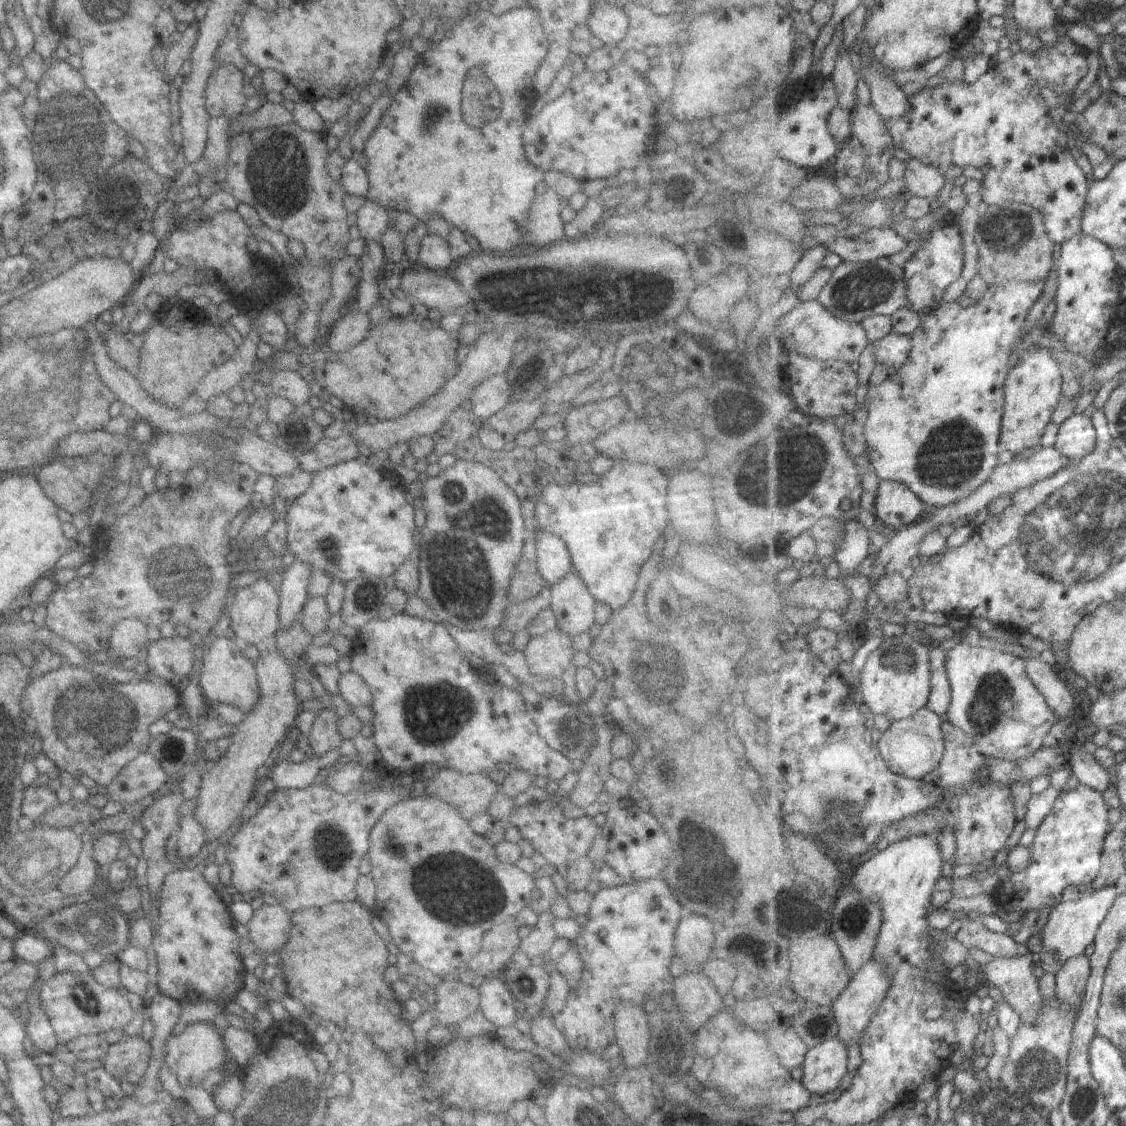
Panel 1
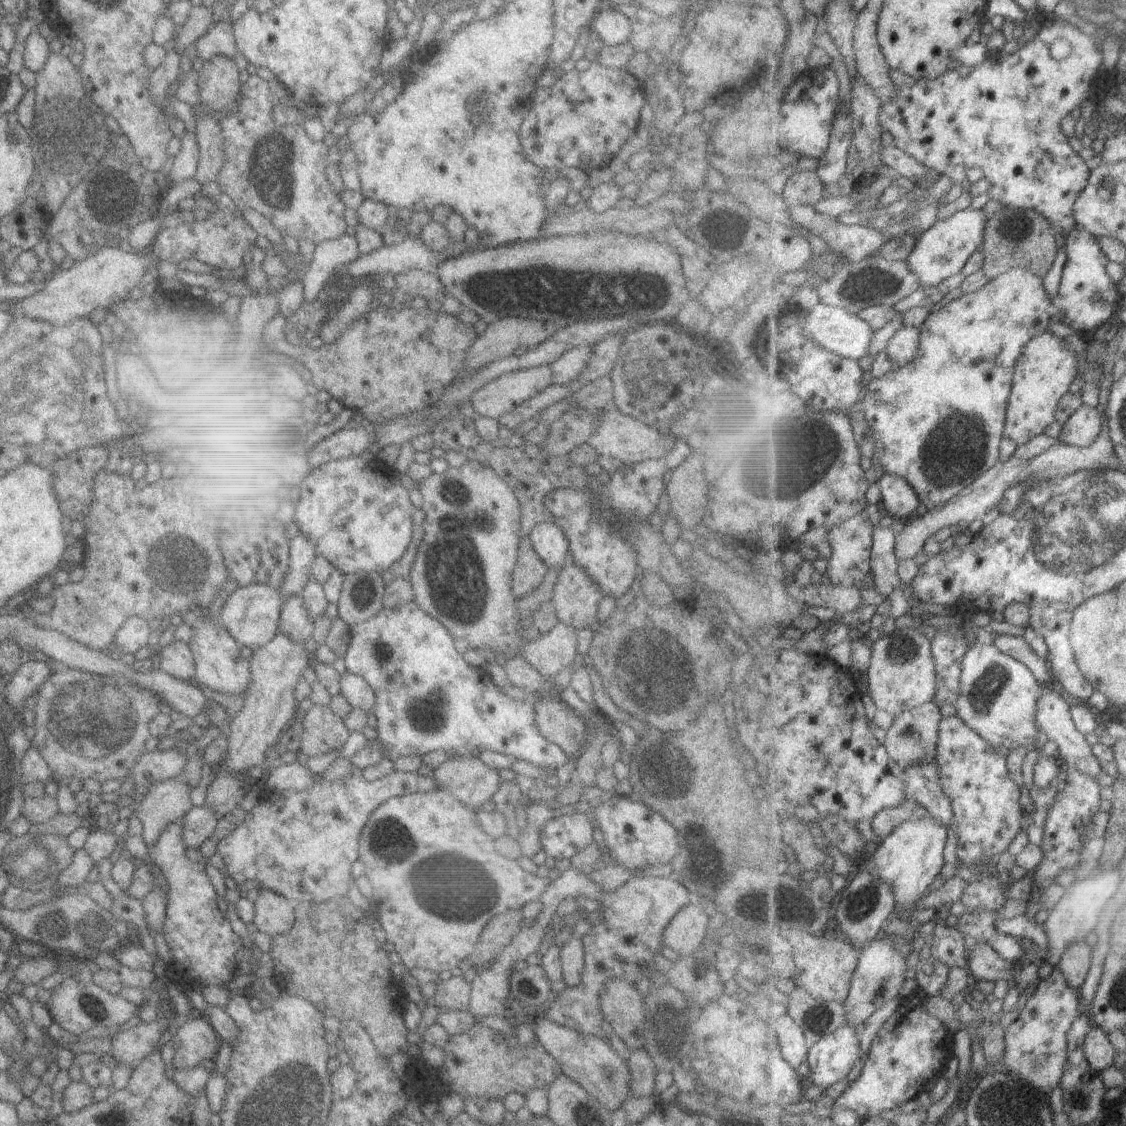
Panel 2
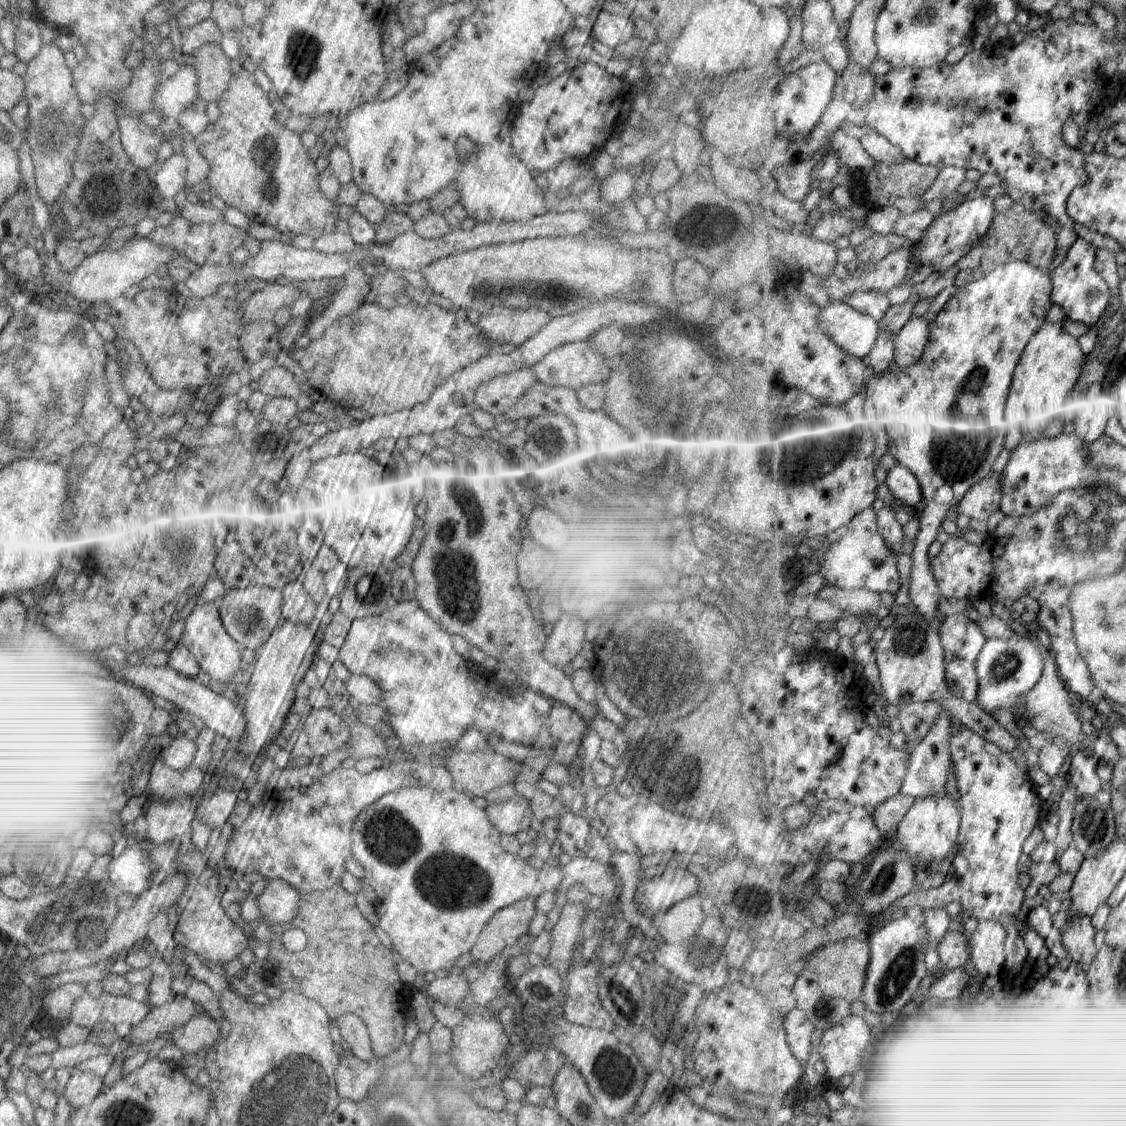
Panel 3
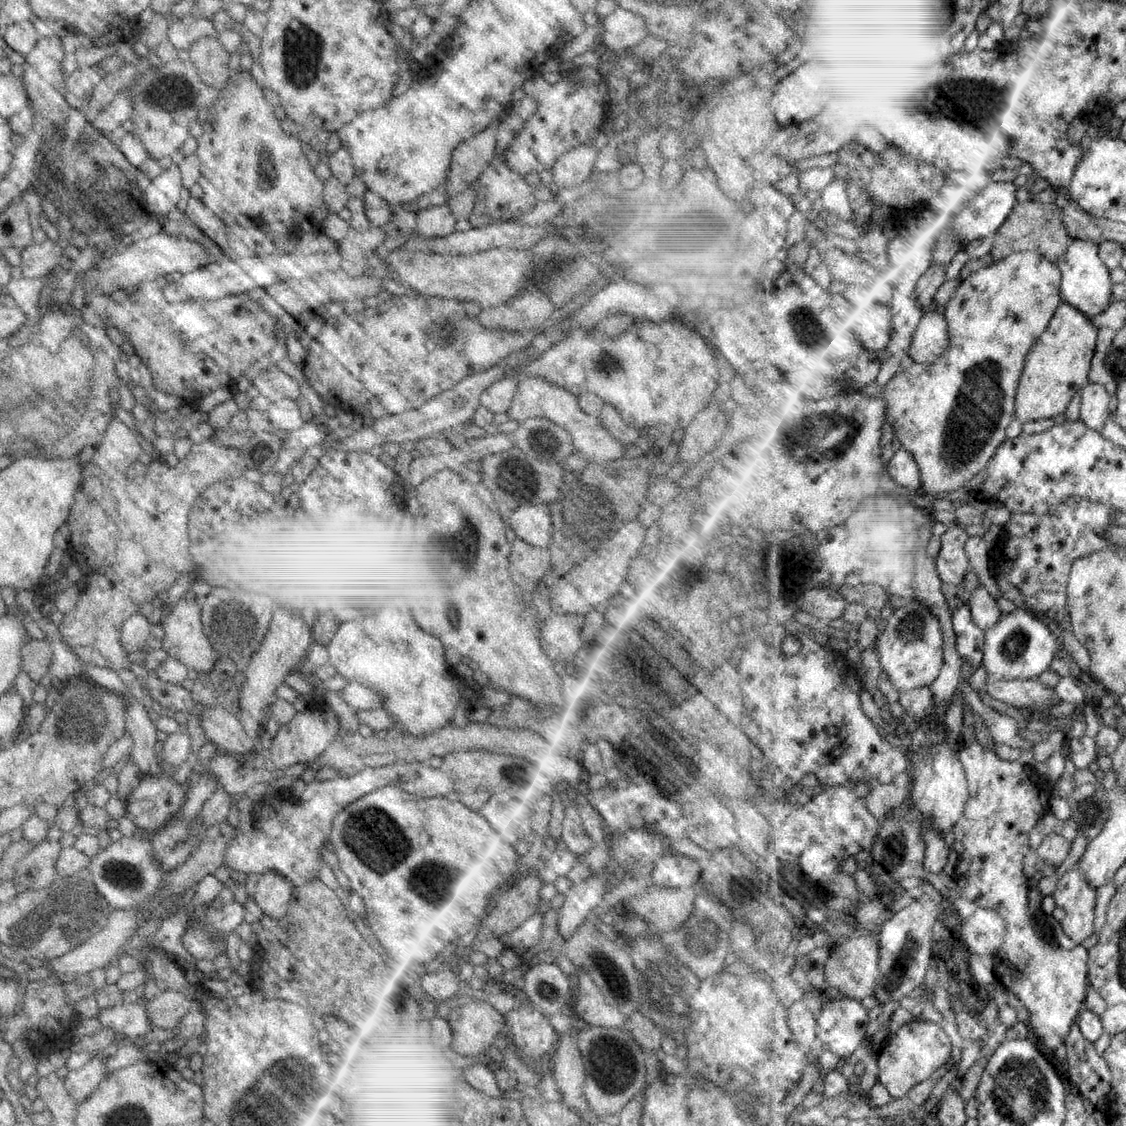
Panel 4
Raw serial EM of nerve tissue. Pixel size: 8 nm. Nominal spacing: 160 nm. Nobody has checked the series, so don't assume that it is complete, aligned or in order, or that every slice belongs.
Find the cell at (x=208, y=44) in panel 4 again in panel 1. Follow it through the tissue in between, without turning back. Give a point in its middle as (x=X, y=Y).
(x=224, y=97)

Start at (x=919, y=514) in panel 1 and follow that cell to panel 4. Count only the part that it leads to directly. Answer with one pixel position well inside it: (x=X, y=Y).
(x=904, y=469)

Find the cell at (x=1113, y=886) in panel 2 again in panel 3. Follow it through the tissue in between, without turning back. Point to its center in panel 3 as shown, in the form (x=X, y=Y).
(x=1098, y=877)

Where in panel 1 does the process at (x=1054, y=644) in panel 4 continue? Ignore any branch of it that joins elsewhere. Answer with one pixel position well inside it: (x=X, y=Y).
(x=993, y=699)

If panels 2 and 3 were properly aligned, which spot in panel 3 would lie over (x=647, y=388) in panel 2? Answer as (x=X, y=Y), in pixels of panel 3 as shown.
(x=642, y=389)

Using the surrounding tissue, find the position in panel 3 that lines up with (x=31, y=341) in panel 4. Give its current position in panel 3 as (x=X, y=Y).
(x=30, y=337)

